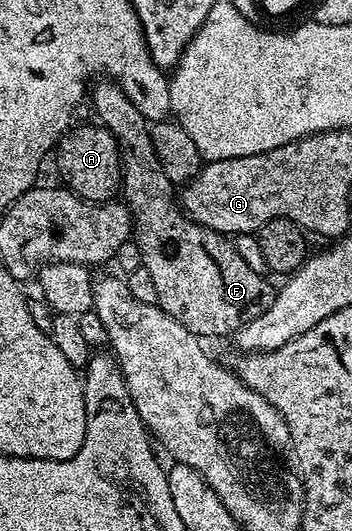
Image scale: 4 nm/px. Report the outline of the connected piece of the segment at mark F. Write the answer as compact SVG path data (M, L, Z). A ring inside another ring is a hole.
M100 79L100 84L90 89L89 104L95 107L98 123L110 130L115 140L119 143L121 156L121 196L125 201L127 209L131 211L131 219L133 221L133 239L137 247L141 250L141 262L145 270L149 270L150 277L153 278L154 288L157 289L157 304L161 310L165 310L165 314L169 314L173 318L177 318L177 322L181 322L181 326L185 326L185 330L189 330L193 335L200 338L208 338L207 336L227 336L230 337L238 328L245 326L249 322L253 322L253 318L261 318L261 314L265 314L265 310L269 310L269 306L273 306L275 301L276 285L270 284L270 279L259 276L249 268L245 259L241 258L241 254L236 250L234 243L224 233L201 226L195 220L192 220L186 212L183 211L180 201L177 199L176 185L171 183L171 179L165 174L165 170L161 170L161 162L157 158L157 150L153 150L153 138L151 137L152 125L149 123L146 115L137 106L133 106L131 101L119 85L106 79Z

